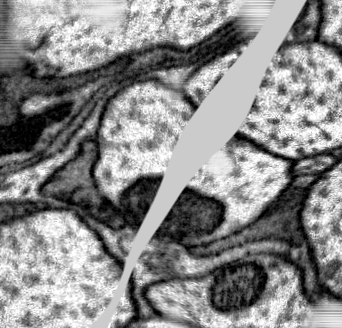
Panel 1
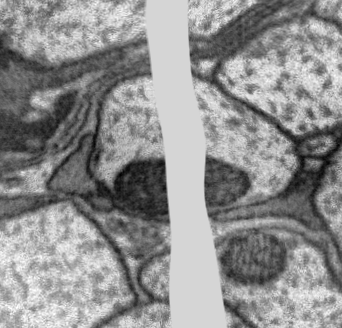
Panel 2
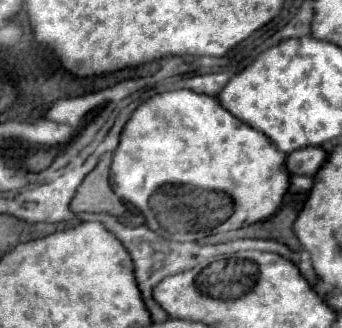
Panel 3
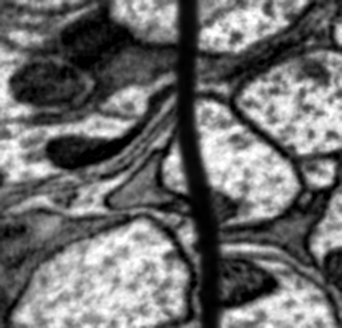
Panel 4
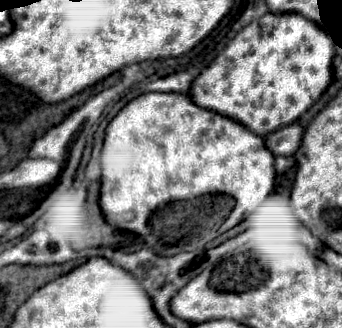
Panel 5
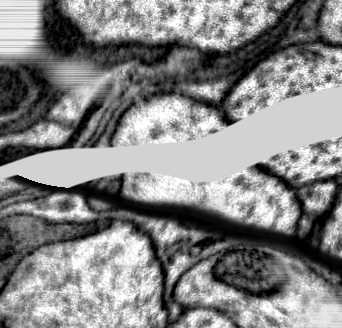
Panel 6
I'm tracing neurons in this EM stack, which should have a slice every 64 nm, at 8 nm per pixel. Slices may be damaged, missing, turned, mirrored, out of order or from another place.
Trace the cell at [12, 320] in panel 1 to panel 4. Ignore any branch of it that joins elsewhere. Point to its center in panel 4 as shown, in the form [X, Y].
[107, 293]

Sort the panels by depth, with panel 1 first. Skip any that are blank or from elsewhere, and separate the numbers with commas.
1, 2, 3, 5, 6, 4

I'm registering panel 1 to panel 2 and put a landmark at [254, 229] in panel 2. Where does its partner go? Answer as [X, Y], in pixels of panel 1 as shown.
[240, 258]

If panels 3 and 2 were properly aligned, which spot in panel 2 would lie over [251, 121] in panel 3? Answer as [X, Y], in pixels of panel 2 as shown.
[262, 105]

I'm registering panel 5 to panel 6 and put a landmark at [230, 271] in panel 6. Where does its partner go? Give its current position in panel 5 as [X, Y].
[232, 278]

